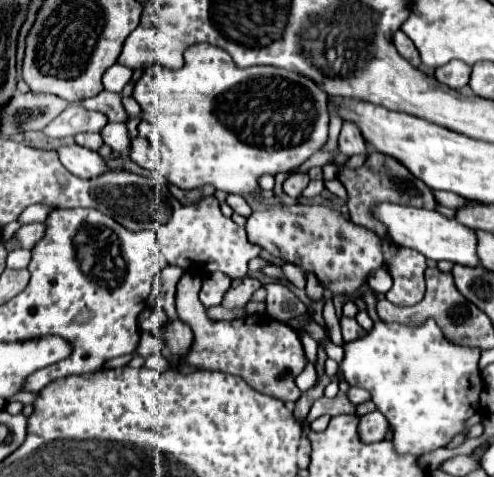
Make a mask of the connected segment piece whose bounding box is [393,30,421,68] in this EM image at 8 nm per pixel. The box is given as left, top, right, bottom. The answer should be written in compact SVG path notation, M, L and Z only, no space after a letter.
M399 30L399 32L395 32L395 38L393 38L393 44L395 44L395 48L397 48L397 52L407 60L407 62L411 62L415 68L419 68L421 66L421 58L419 58L419 52L415 50L415 44Z

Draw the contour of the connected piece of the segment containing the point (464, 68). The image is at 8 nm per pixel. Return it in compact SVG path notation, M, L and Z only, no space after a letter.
M459 60L447 62L447 66L441 66L439 70L435 70L435 78L453 90L463 88L469 82L469 74L471 74L471 68Z

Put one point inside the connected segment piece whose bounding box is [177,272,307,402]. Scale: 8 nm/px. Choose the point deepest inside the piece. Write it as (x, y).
(268, 354)

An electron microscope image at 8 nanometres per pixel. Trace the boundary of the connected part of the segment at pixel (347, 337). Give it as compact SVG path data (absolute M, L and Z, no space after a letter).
M341 318L341 332L343 332L343 340L345 342L353 342L353 340L357 340L357 338L361 338L361 336L365 336L367 332L357 324L357 320L355 318Z

